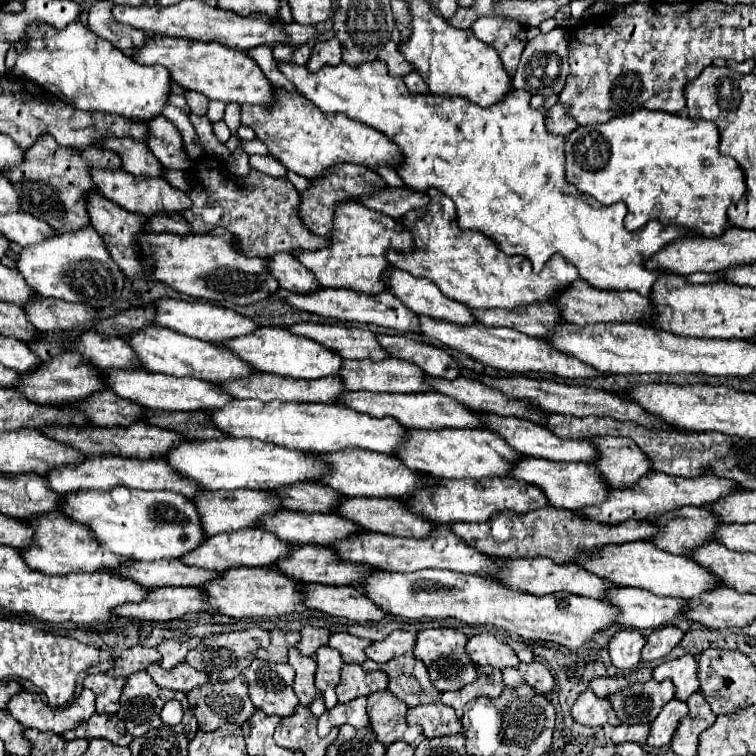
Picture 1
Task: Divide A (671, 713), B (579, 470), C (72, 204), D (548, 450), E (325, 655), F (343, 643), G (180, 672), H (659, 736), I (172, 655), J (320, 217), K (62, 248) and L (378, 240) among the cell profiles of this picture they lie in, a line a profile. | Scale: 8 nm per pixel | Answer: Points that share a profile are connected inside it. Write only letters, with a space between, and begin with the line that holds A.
A H
B
C
D
E
F
G
I
J
K
L

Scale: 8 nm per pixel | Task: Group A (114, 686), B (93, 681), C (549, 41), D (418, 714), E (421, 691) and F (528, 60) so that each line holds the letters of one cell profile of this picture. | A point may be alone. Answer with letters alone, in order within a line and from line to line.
A B
C F
D
E

